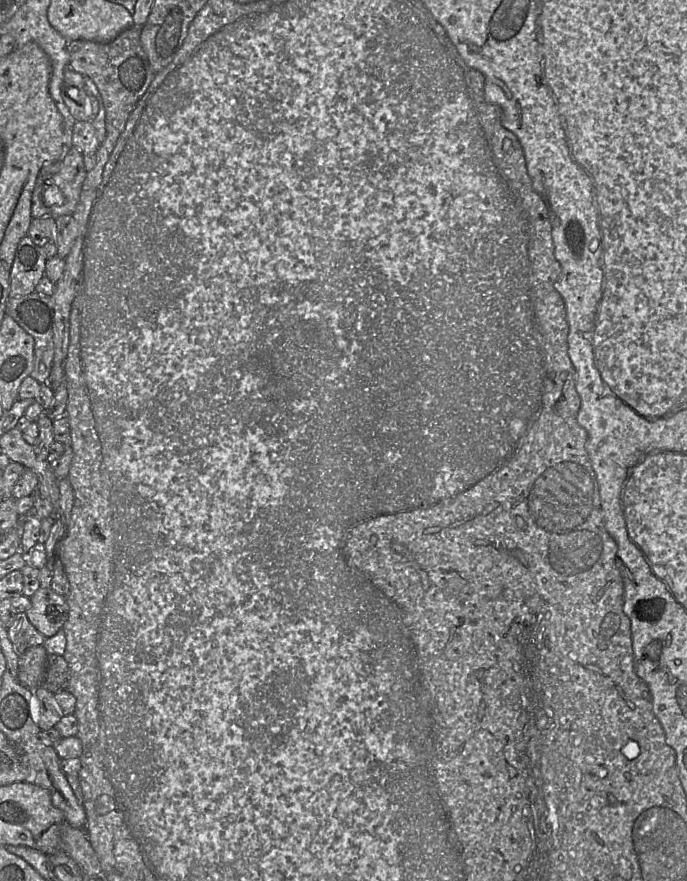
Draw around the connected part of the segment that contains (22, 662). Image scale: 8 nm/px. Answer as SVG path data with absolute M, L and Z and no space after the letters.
M43 645L27 649L18 658L17 678L19 683L34 690L43 685L46 675L48 653Z

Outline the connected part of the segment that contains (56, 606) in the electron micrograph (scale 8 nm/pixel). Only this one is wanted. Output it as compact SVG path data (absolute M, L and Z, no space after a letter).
M40 587L30 598L30 607L25 611L30 623L46 638L54 636L68 619L69 607L66 598L49 588Z

